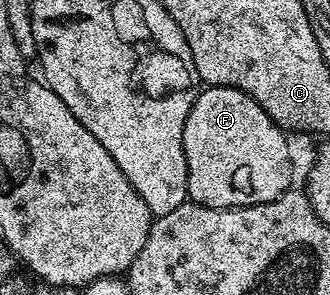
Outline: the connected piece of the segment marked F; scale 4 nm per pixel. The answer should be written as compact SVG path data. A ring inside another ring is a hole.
M205 86L182 129L188 170L188 199L201 207L249 207L273 203L293 186L289 136L246 93L236 87Z

